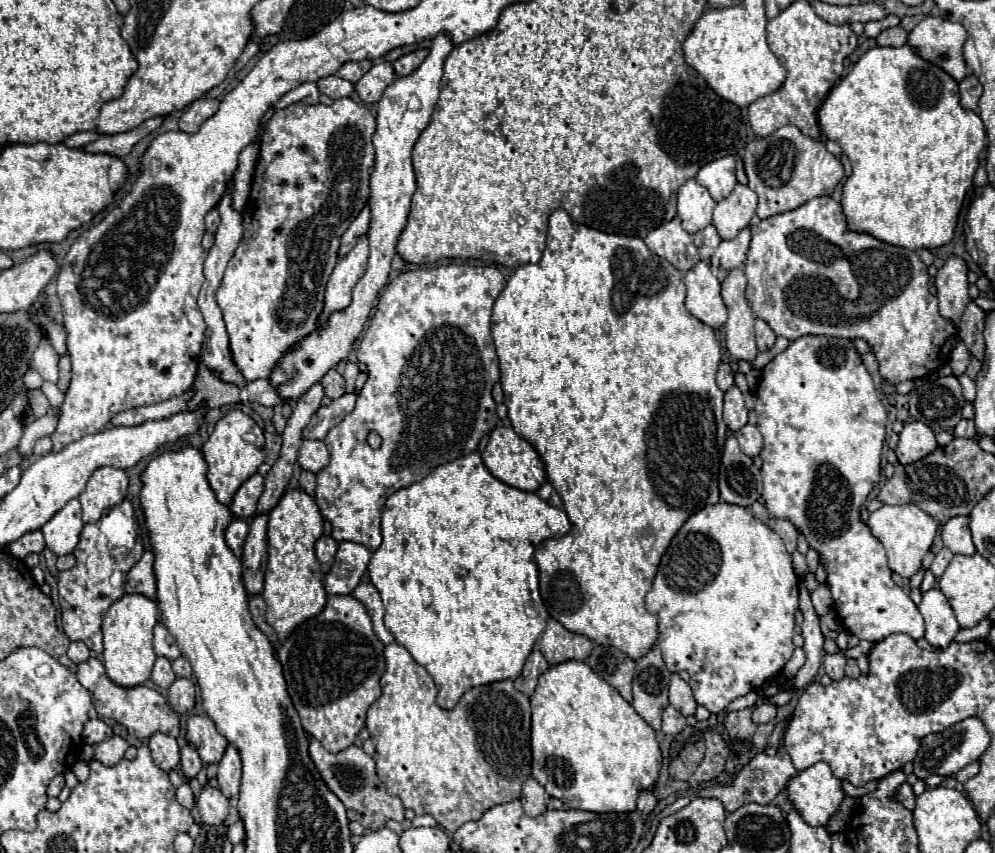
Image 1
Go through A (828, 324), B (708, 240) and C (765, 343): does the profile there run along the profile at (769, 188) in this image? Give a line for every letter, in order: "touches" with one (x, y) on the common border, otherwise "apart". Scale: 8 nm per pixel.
A: touches (795, 208)
B: apart
C: apart

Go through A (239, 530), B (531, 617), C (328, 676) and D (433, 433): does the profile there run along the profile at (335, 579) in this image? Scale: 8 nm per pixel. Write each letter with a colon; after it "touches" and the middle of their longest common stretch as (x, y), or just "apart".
A: apart
B: touches (368, 563)
C: touches (339, 594)
D: touches (357, 542)

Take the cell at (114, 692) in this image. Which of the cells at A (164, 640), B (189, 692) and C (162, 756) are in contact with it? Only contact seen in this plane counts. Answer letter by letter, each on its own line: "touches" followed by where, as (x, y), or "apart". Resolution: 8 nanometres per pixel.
A: apart
B: touches (171, 707)
C: touches (162, 732)

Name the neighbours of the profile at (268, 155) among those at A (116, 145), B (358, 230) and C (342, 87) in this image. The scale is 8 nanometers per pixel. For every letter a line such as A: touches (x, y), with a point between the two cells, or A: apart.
A: apart
B: touches (347, 228)
C: touches (342, 98)

